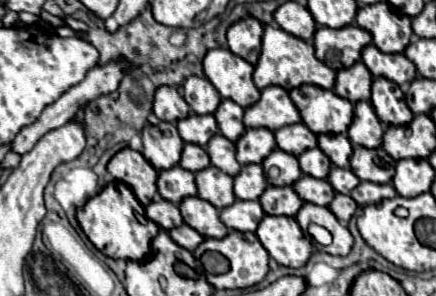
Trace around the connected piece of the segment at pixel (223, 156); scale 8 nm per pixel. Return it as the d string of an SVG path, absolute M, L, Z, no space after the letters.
M214 135L208 143L206 143L206 153L210 157L210 165L218 167L220 171L228 173L228 175L236 175L240 171L240 163L236 161L234 157L234 143L228 141L226 137L222 135Z

